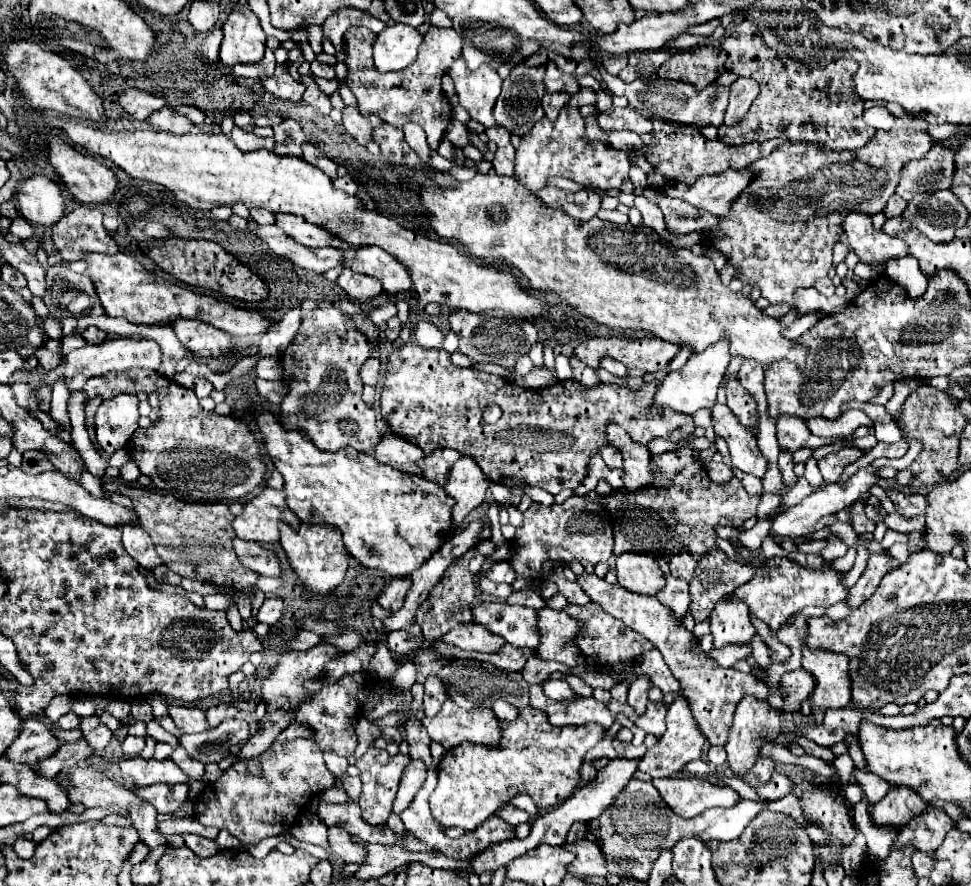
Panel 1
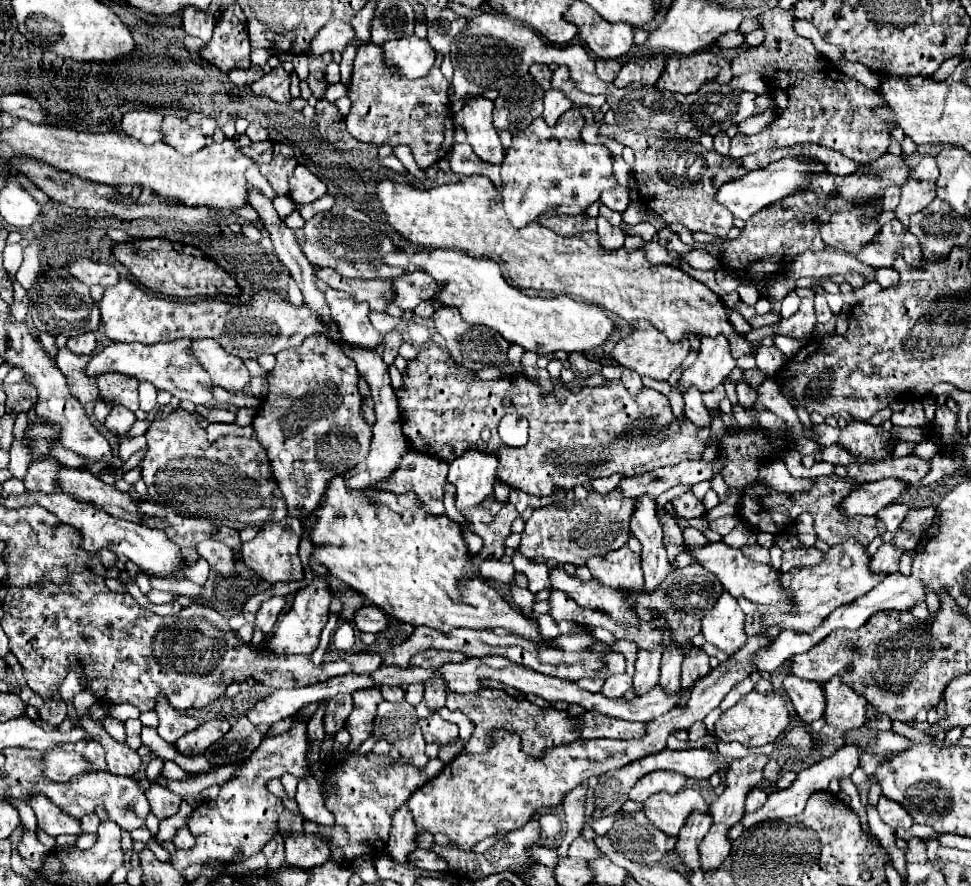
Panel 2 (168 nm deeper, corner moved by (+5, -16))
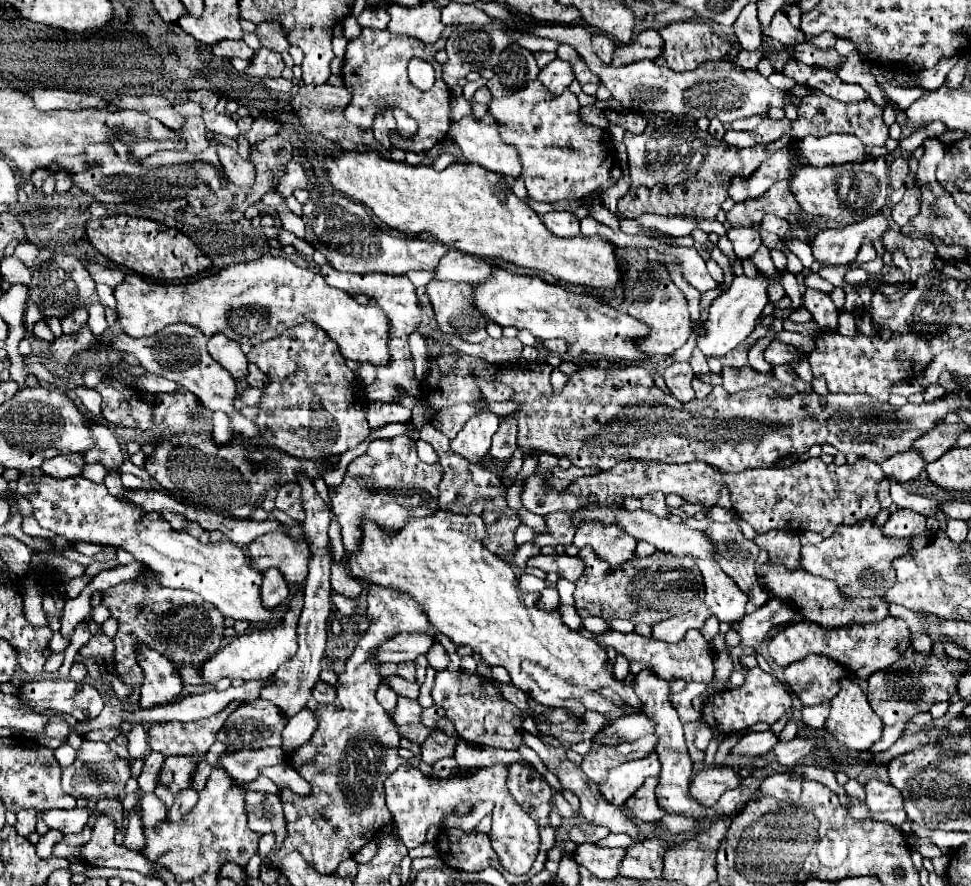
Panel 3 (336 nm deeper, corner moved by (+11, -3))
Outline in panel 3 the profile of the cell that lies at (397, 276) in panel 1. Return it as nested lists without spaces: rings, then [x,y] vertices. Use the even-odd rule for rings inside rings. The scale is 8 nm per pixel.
[[[449,251],[443,255],[435,267],[435,279],[457,279],[465,283],[477,283],[489,275],[493,265],[485,263],[482,258],[465,255],[459,251]]]

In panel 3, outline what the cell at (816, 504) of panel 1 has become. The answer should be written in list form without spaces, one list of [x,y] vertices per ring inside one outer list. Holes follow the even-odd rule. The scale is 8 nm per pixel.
[[[913,451],[899,453],[899,455],[893,455],[891,459],[883,461],[885,477],[895,483],[901,483],[901,485],[915,479],[923,469],[925,469],[925,461]]]

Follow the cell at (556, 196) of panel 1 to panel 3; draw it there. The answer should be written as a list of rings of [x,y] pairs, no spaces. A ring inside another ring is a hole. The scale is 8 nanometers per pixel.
[[[551,211],[541,215],[541,221],[545,223],[545,227],[559,235],[559,237],[577,237],[579,233],[579,217],[569,213],[569,211]]]

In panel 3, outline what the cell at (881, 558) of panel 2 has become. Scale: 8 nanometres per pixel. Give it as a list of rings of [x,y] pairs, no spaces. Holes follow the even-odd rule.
[[[899,509],[889,517],[889,521],[881,529],[889,537],[909,539],[913,535],[919,535],[919,533],[923,535],[927,531],[925,521],[927,521],[927,517],[921,513],[915,513],[911,509]]]

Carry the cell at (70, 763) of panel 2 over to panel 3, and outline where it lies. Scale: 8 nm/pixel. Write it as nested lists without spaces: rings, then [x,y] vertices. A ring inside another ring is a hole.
[[[83,741],[83,745],[77,749],[75,761],[69,767],[63,767],[61,771],[61,787],[73,795],[73,797],[83,797],[87,801],[99,801],[103,797],[115,799],[117,795],[123,793],[127,779],[131,777],[131,765],[129,761],[121,759],[111,745],[103,741]]]

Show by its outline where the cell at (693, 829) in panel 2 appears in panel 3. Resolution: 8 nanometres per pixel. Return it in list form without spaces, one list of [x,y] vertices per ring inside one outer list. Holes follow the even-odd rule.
[[[709,767],[695,775],[689,791],[701,805],[715,805],[723,791],[735,789],[739,785],[741,777],[731,767]]]

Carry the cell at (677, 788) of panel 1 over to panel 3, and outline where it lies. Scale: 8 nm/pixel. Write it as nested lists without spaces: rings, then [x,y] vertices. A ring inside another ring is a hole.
[[[649,777],[629,799],[627,799],[627,807],[631,811],[631,815],[639,821],[661,821],[665,817],[663,807],[659,807],[657,799],[655,799],[655,787],[657,787],[657,777]]]

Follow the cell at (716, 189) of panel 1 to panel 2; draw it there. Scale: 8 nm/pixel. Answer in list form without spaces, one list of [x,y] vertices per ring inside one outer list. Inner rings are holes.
[[[805,156],[783,158],[779,162],[773,162],[765,170],[753,170],[753,172],[747,172],[745,176],[741,176],[733,182],[723,184],[717,192],[717,202],[721,202],[725,208],[729,208],[735,218],[749,220],[753,214],[757,214],[765,206],[771,206],[771,204],[779,202],[781,198],[787,198],[795,192],[807,190],[811,184],[811,176],[815,176],[815,174],[827,174],[827,166],[819,160],[805,158]]]

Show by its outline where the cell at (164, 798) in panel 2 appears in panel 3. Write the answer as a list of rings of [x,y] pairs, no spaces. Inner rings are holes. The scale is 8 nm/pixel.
[[[167,757],[163,769],[157,775],[157,783],[167,787],[173,795],[185,791],[191,785],[191,775],[199,759],[195,757]]]

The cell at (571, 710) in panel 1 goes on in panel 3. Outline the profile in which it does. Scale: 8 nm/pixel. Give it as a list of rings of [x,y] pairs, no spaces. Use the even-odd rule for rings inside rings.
[[[443,669],[435,675],[431,695],[437,705],[445,707],[447,717],[455,725],[461,739],[499,749],[519,749],[523,745],[523,713],[501,695],[499,683],[495,679]]]

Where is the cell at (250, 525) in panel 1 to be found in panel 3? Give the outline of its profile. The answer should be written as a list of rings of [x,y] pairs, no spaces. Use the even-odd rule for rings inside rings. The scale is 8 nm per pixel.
[[[283,531],[259,535],[247,545],[251,567],[257,571],[279,569],[287,583],[303,583],[307,577],[309,547],[303,539],[293,539]]]

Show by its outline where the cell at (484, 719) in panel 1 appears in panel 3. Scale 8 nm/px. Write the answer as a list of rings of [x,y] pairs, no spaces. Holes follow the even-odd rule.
[[[399,697],[399,703],[393,711],[393,719],[397,725],[405,725],[405,723],[421,723],[421,703],[417,699],[409,699],[409,697]]]

